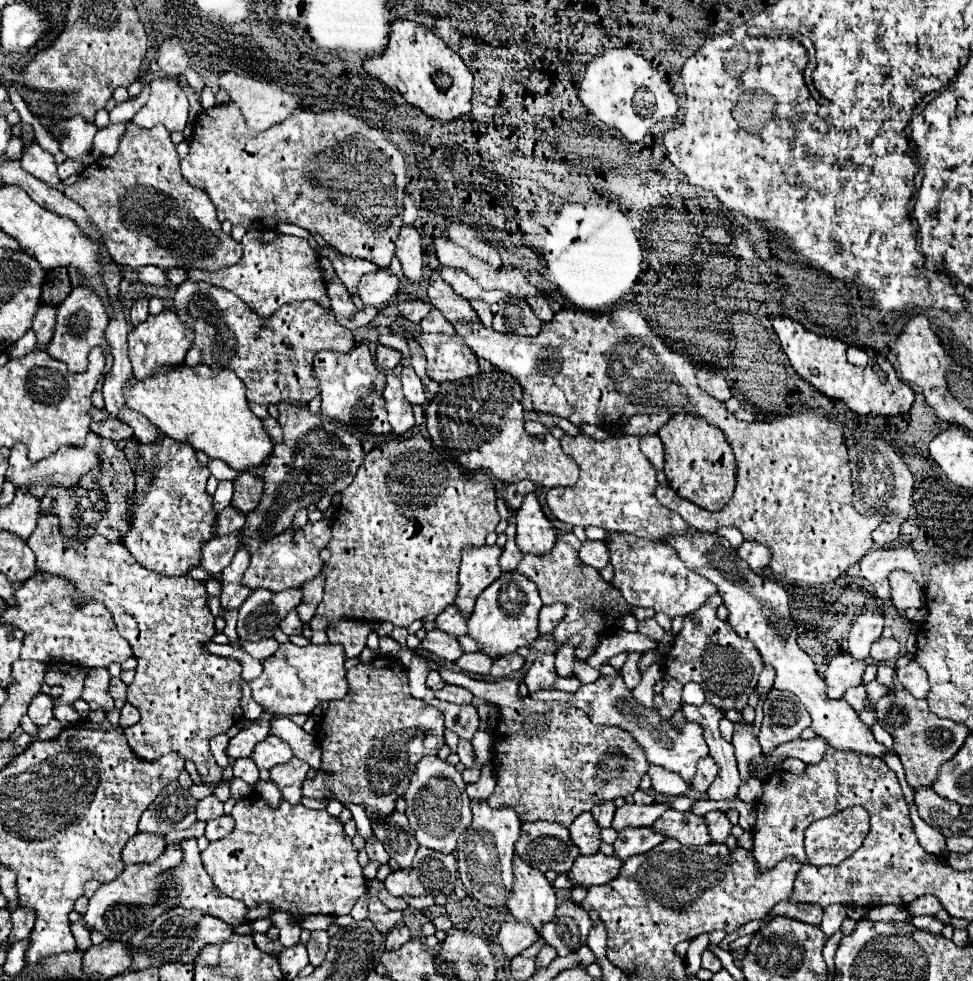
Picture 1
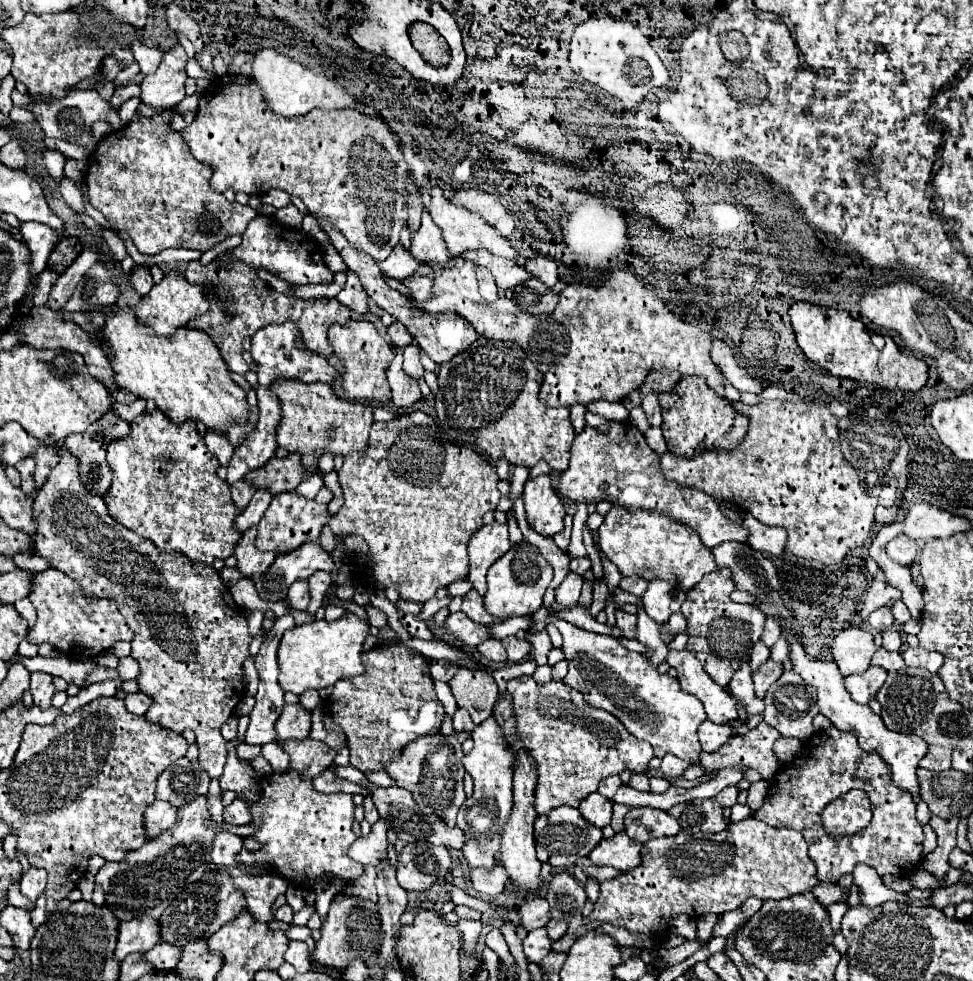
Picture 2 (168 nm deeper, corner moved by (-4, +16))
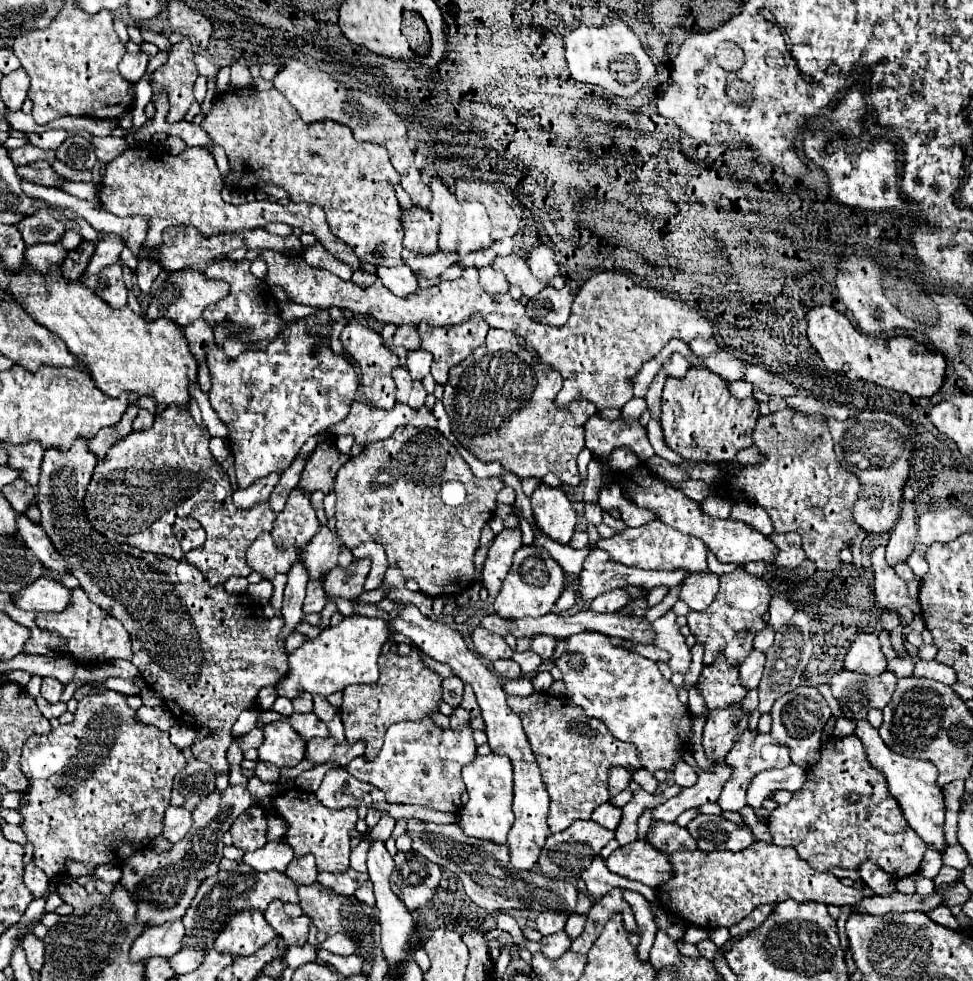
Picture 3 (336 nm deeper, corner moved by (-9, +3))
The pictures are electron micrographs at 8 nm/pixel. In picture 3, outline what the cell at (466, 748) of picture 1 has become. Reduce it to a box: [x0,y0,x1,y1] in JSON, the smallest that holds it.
[450,707,470,729]

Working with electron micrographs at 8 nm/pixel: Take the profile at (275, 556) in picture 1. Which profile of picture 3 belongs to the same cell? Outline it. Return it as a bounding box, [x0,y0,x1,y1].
[270,489,322,549]

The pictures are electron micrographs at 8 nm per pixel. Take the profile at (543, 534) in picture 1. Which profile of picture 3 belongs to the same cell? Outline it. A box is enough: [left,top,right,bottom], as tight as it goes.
[530,483,576,543]

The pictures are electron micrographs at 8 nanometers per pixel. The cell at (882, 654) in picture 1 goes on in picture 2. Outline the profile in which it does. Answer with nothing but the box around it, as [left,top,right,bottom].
[869,608,893,632]

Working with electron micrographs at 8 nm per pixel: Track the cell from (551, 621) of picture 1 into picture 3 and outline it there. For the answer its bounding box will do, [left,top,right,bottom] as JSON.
[578,549,686,601]

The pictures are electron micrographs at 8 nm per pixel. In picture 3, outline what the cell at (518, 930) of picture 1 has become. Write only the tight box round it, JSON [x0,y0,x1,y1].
[536,913,566,935]

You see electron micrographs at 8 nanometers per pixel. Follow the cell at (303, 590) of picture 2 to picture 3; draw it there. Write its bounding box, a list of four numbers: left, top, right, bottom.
[302,581,326,615]

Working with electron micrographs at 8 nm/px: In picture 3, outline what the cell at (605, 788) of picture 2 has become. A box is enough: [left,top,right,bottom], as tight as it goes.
[608,767,630,799]

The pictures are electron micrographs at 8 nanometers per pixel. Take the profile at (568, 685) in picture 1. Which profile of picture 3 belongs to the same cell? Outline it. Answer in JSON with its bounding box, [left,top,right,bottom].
[504,677,534,695]

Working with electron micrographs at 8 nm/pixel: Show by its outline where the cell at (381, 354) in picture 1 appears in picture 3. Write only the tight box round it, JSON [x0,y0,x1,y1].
[392,325,420,351]

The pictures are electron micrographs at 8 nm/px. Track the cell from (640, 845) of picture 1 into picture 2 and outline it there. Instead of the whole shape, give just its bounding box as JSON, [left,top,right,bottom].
[625,808,681,842]

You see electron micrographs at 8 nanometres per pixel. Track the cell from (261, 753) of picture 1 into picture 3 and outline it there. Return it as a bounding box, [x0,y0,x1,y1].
[288,713,328,741]

